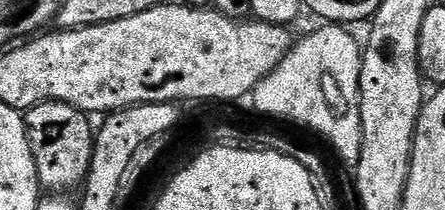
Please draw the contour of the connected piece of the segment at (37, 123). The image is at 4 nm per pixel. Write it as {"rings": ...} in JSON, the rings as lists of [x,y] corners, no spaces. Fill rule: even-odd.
{"rings":[[[41,102],[25,111],[26,135],[36,160],[38,181],[46,192],[70,192],[83,185],[94,155],[95,127],[83,110],[63,102]]]}

